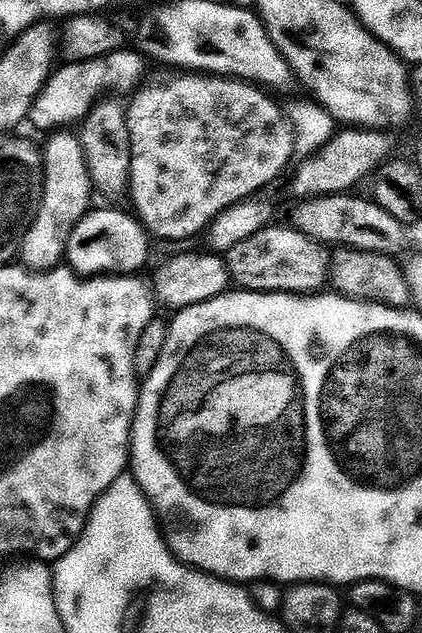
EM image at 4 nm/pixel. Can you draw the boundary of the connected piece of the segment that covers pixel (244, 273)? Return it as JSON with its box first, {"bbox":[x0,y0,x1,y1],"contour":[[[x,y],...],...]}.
{"bbox":[225,226,329,294],"contour":[[[266,226],[225,253],[228,274],[240,289],[248,292],[293,292],[315,294],[329,280],[329,264],[316,241],[290,226]]]}

